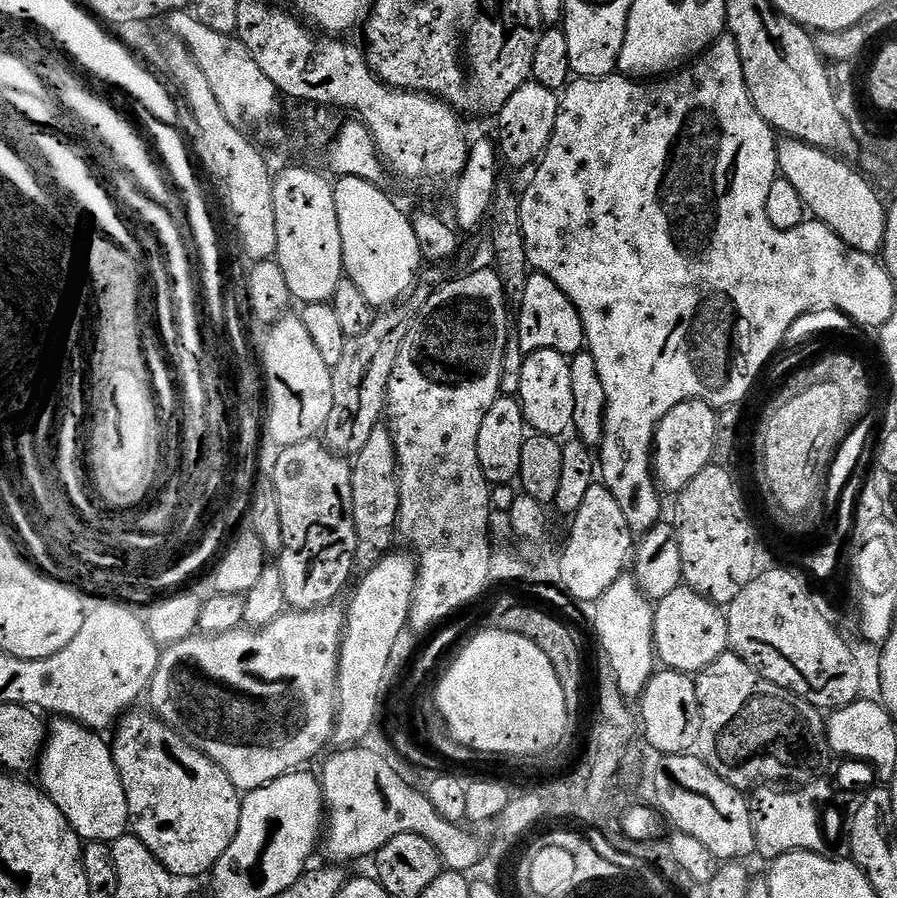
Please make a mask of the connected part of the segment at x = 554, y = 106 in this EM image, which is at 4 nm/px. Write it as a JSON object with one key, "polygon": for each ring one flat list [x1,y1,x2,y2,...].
{"polygon":[[534,79,527,80,525,84,518,86,518,90,514,90,510,102,506,102,506,106,502,106,498,113,498,151,507,167,509,164,512,168,531,169,539,161,554,134,554,122,558,122,559,109,560,96,546,90,546,86,542,86]]}

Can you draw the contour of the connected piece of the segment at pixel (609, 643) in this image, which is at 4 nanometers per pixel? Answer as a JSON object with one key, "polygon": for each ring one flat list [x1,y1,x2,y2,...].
{"polygon":[[625,574,596,601,594,611,596,613,592,616,592,624,596,627,596,640,604,651,601,652,603,659,608,660,610,666,614,666,614,674,624,697,639,698,658,668,654,646,656,610,653,601,636,585,635,575]]}

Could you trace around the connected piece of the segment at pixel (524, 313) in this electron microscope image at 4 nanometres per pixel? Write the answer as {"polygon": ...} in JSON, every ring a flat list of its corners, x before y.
{"polygon":[[533,271,528,277,525,293,518,305,520,317,515,317,514,333,521,342,521,350,525,354,537,352,538,350,554,350,563,356,574,357,585,351,586,341,584,339,584,327,578,310,574,310,574,302,550,282,542,273]]}

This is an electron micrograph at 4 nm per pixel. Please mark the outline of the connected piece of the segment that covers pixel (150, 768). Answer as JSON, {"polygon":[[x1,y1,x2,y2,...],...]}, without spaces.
{"polygon":[[129,710,120,717,114,728,116,737,110,740,114,766,118,766,118,774,126,790,131,835,137,836,173,877,203,877,211,873,218,858,226,854,226,846,234,842,234,834,238,834,241,793,206,753,198,751,159,716,148,710,136,711]]}

